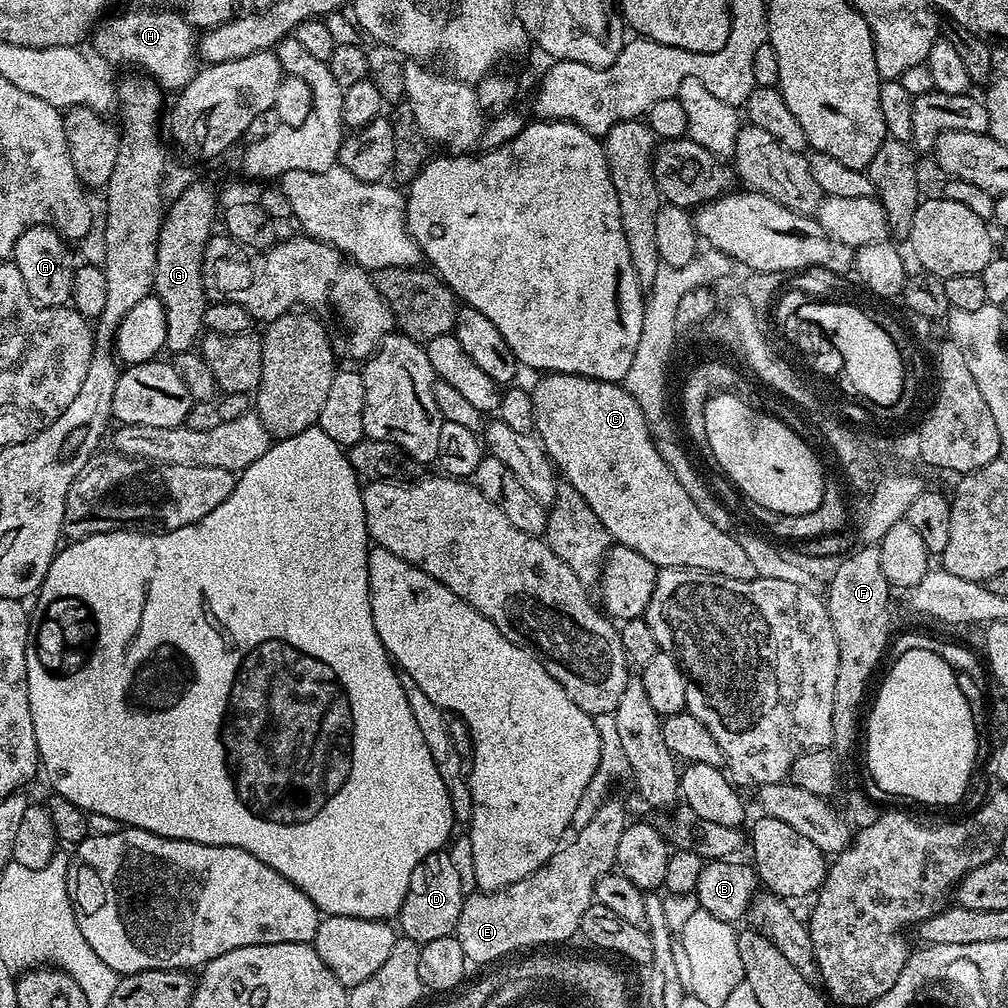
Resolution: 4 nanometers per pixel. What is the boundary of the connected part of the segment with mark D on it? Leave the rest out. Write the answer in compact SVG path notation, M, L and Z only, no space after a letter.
M444 850L431 852L418 866L414 866L406 898L400 907L399 931L419 945L434 942L434 938L453 935L458 926L458 918L462 914L466 889L460 881L460 872L456 869L455 862L446 853Z

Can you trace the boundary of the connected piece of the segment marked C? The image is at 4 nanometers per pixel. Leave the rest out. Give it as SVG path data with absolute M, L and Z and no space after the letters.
M553 372L544 374L539 377L536 388L531 389L532 401L534 402L534 414L536 415L536 431L535 435L539 437L540 443L543 444L548 457L552 461L555 471L561 477L565 476L565 480L569 487L574 491L582 494L582 498L590 510L594 510L594 514L598 514L598 522L602 522L602 526L606 526L609 537L616 544L626 546L630 550L638 550L638 554L642 554L642 558L649 560L651 564L655 564L657 569L662 568L697 568L699 572L713 572L714 574L722 574L726 578L738 578L739 580L754 580L757 577L755 570L755 562L753 553L748 553L738 541L732 532L723 532L718 530L718 526L714 526L714 522L710 522L710 518L706 518L706 514L702 514L702 510L698 510L698 506L694 506L694 502L690 498L690 494L686 494L686 490L682 486L682 482L678 482L678 478L674 478L674 470L670 470L670 466L666 466L666 462L662 458L657 441L652 441L652 432L650 422L642 414L642 410L638 406L638 402L634 402L634 398L619 383L611 380L592 380L589 376L570 376L562 372Z

